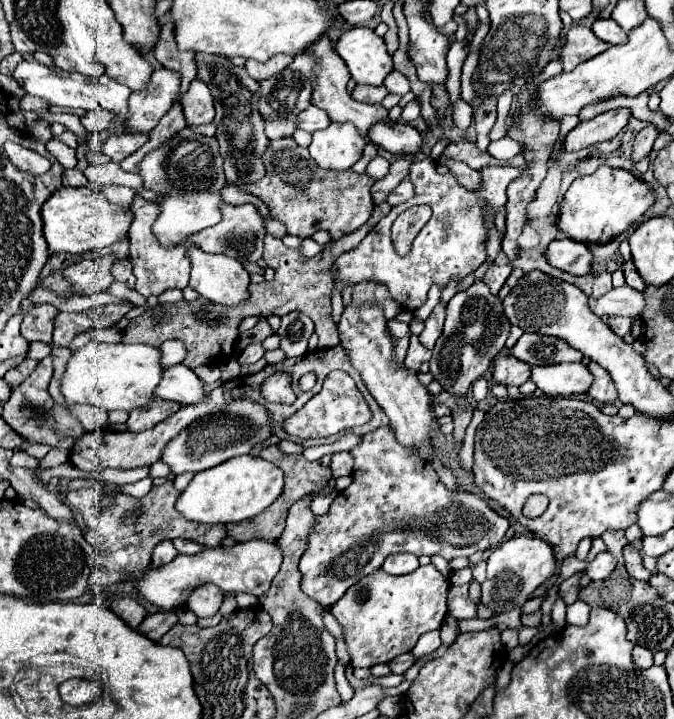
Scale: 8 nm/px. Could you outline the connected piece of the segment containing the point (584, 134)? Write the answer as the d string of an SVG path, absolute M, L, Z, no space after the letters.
M619 108L619 110L607 110L603 114L597 114L587 122L579 122L561 142L559 150L573 152L573 150L583 150L591 144L611 140L619 134L619 130L623 130L629 116L631 112L627 108Z

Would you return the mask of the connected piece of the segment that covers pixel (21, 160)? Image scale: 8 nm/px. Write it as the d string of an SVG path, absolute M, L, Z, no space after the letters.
M17 148L17 150L7 150L11 162L15 162L15 166L23 172L29 174L45 174L47 168L51 166L47 158L43 158L41 154L27 150L27 148Z

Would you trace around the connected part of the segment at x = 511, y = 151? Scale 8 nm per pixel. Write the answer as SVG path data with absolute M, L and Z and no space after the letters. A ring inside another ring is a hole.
M503 136L501 140L491 142L489 148L487 148L487 152L489 152L493 158L497 158L497 160L511 160L513 156L517 156L517 154L521 152L521 146L519 146L513 138Z

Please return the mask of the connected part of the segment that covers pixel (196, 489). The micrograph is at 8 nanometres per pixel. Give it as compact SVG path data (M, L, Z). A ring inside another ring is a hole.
M235 456L219 466L213 466L211 470L195 474L191 484L177 498L175 508L187 520L203 524L241 522L247 518L255 518L255 514L271 506L271 502L279 498L281 490L283 490L283 476L275 464L253 456Z

